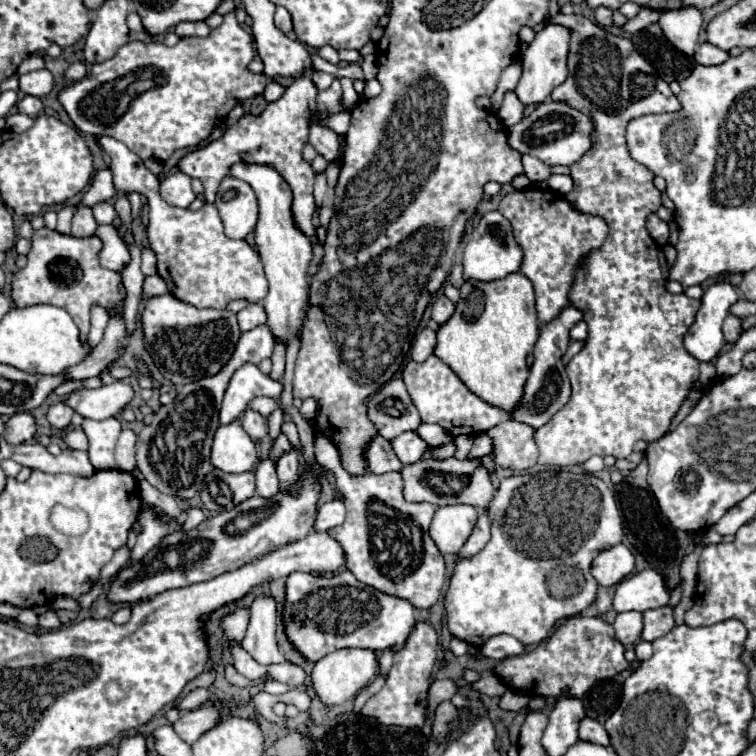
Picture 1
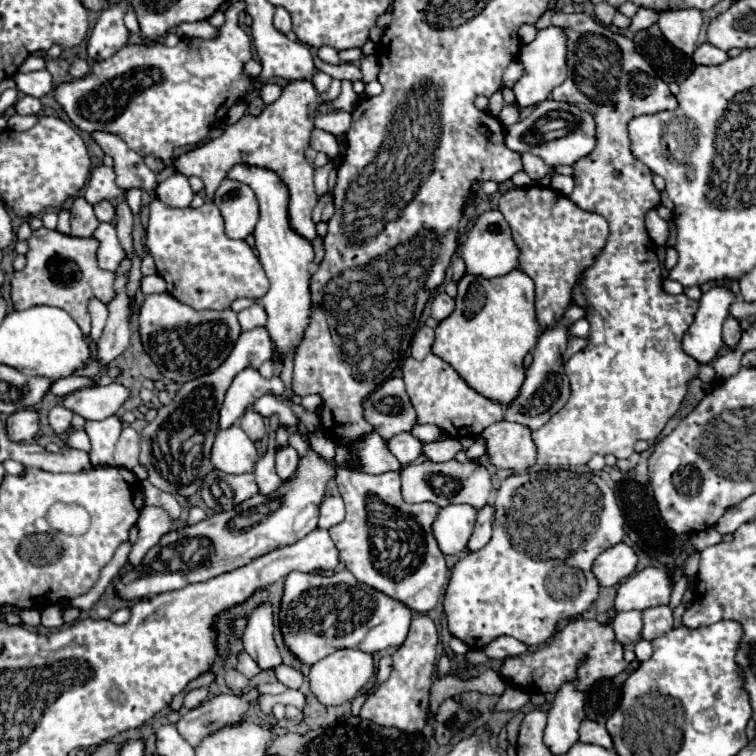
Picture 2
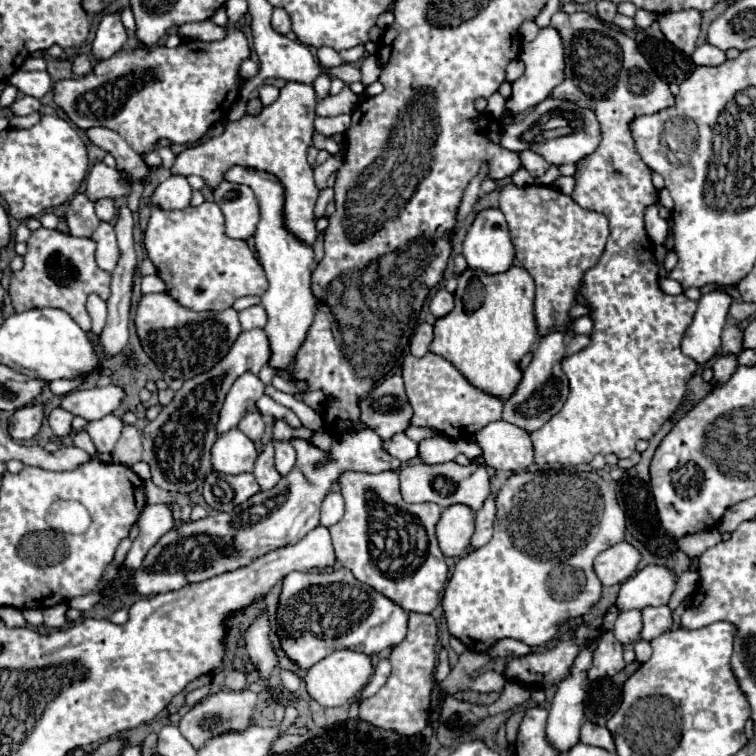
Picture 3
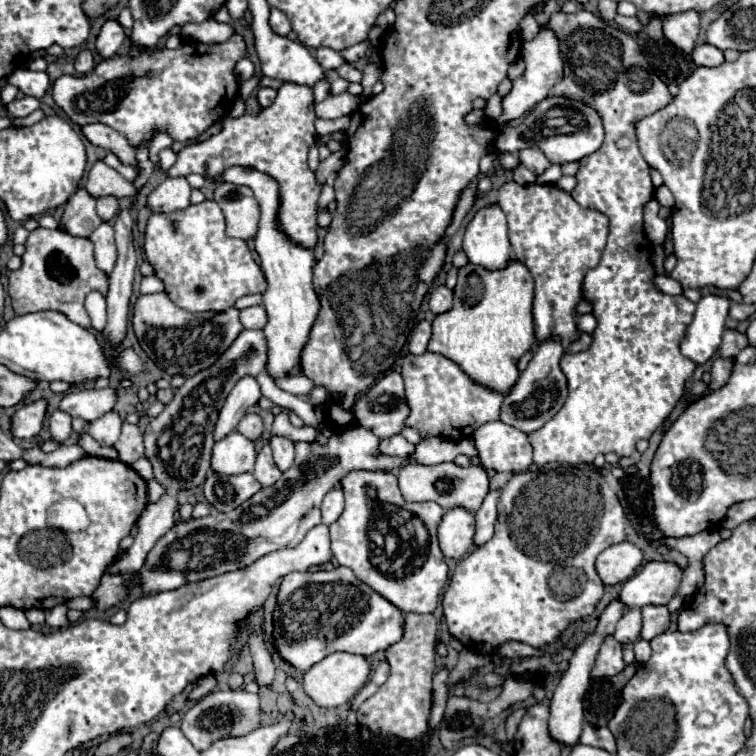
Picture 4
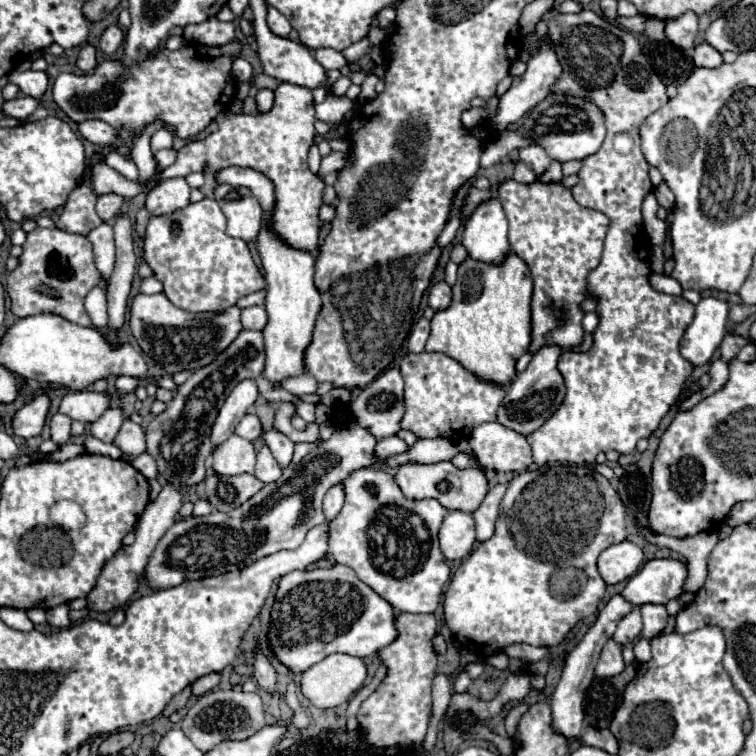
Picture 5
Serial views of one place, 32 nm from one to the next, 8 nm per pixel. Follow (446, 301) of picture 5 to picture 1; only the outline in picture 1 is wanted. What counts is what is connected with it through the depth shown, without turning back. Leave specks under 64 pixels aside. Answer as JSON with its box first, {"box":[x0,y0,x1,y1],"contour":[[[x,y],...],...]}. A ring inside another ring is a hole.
{"box":[432,294,454,324],"contour":[[[444,294],[438,296],[436,302],[432,304],[432,320],[438,324],[444,324],[452,314],[454,314],[454,304]]]}

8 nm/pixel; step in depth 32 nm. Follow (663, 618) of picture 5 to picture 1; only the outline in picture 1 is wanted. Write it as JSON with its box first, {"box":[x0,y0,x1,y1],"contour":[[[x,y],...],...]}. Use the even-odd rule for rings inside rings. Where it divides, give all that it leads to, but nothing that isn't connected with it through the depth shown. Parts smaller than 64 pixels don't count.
{"box":[642,608,674,642],"contour":[[[654,608],[644,612],[644,630],[642,630],[642,640],[654,642],[656,638],[664,636],[674,628],[674,618],[672,618],[672,608]]]}

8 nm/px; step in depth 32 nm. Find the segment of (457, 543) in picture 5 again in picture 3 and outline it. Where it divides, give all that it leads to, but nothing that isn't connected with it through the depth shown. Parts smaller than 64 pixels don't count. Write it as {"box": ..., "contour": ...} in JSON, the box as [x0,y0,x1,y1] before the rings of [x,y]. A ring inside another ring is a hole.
{"box":[436,504,474,556],"contour":[[[454,504],[442,510],[436,524],[436,538],[444,556],[462,556],[470,548],[474,534],[474,512],[464,504]]]}

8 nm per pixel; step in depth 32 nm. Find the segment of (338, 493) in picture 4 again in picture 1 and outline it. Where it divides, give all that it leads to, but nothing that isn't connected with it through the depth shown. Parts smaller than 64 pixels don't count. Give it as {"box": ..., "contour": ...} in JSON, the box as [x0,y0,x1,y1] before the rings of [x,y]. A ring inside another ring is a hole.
{"box":[314,500,346,532],"contour":[[[330,500],[326,502],[320,510],[318,510],[318,516],[316,516],[316,524],[314,524],[314,530],[316,532],[326,532],[334,526],[340,526],[346,518],[346,508],[344,508],[344,502],[340,500]]]}

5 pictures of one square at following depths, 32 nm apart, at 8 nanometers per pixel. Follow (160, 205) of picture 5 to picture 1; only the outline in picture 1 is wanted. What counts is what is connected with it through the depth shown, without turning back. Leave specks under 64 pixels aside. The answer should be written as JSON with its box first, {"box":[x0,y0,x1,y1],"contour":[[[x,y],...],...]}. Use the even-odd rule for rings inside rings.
{"box":[160,170,196,208],"contour":[[[180,170],[172,172],[162,184],[160,184],[160,196],[170,204],[178,208],[188,208],[196,194],[192,192],[192,178]]]}

